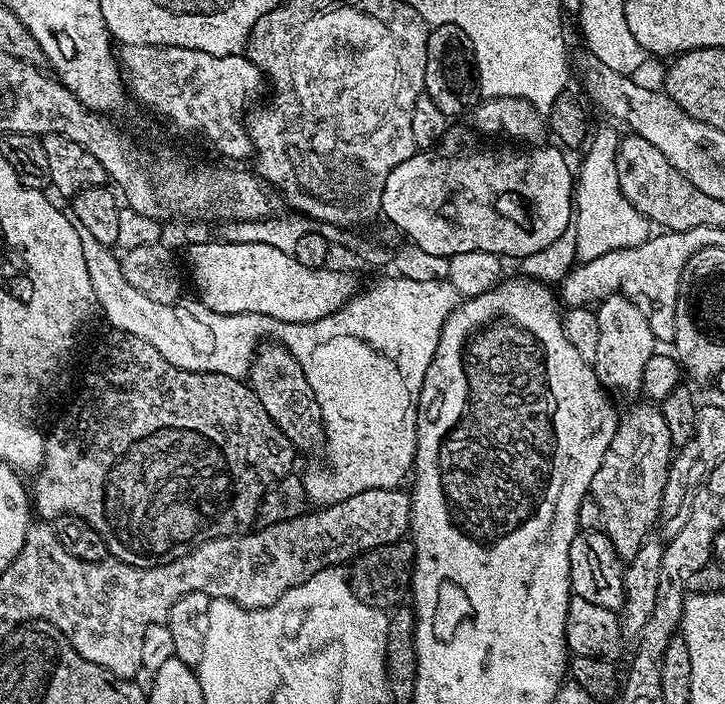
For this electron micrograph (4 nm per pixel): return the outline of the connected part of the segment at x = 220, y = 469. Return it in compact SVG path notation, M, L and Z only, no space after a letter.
M109 331L109 336L96 348L92 361L88 364L88 373L84 376L84 385L76 396L76 401L60 416L60 421L47 433L44 442L44 462L35 473L36 485L31 485L30 500L34 512L41 521L55 522L62 516L77 516L85 519L101 535L108 548L108 556L120 560L135 568L153 568L174 562L186 553L193 552L200 545L217 540L223 536L243 534L256 524L256 515L260 503L270 488L273 488L284 476L293 471L291 442L278 430L274 418L266 414L266 406L258 402L254 390L243 379L235 380L226 374L192 373L171 365L166 358L149 342L126 332Z

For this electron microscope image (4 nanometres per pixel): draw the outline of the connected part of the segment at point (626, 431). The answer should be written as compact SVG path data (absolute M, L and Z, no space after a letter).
M655 403L636 404L625 416L623 413L619 417L611 449L602 458L602 466L598 466L592 479L590 495L600 507L602 531L620 557L630 558L633 556L646 539L644 531L651 524L653 527L660 510L662 494L668 477L668 466L672 462L673 455L674 445L670 438L670 430L666 426L666 418L662 418L660 409Z

